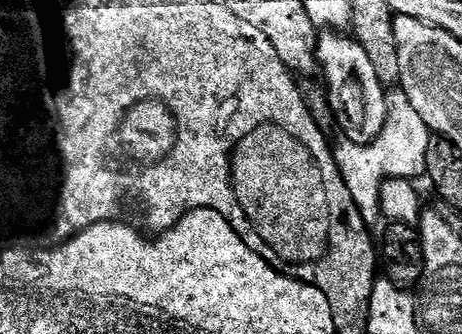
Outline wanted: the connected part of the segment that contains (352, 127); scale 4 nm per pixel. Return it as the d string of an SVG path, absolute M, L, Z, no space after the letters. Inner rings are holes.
M325 32L317 39L317 64L319 74L330 86L329 106L337 117L342 137L360 146L373 142L386 122L386 87L381 85L379 76L375 76L375 68L367 52L363 52L357 39L352 36Z

